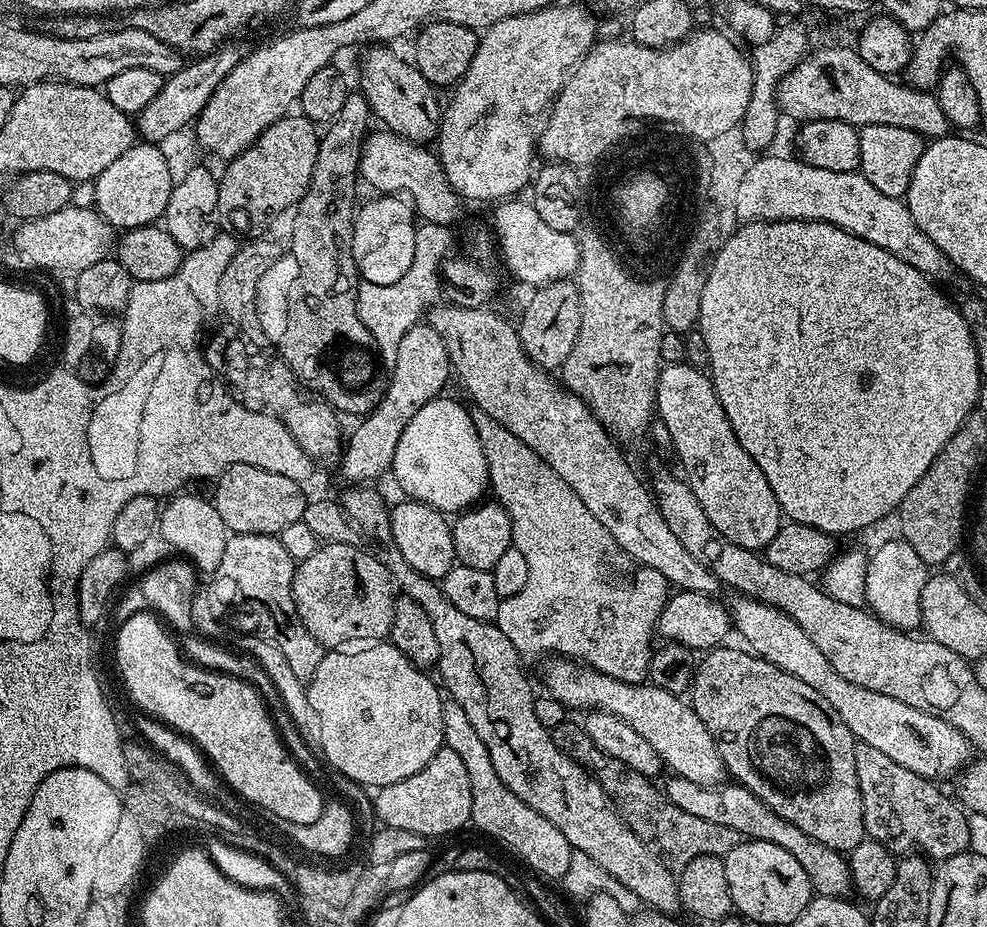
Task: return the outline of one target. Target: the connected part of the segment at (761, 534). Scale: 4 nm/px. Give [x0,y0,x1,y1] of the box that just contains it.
[655,364,782,550]

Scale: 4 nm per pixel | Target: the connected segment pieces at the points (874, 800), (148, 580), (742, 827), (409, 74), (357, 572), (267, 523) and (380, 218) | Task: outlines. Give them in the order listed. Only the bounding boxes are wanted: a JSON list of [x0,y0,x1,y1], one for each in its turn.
[[856,743,969,862],[114,559,198,634],[662,775,853,898],[359,46,442,145],[292,543,398,650],[214,464,309,536],[352,194,418,286]]

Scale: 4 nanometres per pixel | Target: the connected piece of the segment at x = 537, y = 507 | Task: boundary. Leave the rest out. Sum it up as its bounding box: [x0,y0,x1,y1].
[475,414,670,684]

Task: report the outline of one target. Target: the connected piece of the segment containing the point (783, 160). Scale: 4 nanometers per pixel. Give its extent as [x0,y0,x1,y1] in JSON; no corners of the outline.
[737,154,957,282]

